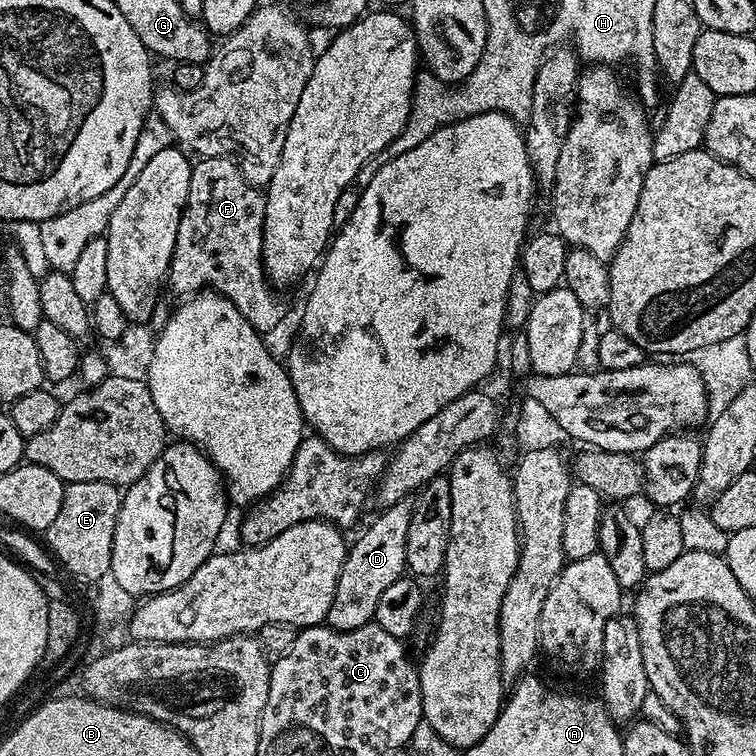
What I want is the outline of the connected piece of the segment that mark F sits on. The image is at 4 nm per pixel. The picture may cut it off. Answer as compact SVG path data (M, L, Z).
M205 156L197 159L190 174L190 194L182 218L178 222L178 238L172 255L172 266L168 269L167 283L172 284L180 298L191 298L198 292L211 290L225 296L250 322L257 332L268 334L284 320L284 304L276 297L277 289L264 272L264 219L266 218L266 196L257 185L242 174L232 160L224 156Z

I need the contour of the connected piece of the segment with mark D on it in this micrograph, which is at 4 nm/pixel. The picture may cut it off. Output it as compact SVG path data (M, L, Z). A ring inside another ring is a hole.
M406 499L383 509L379 513L381 516L356 541L351 541L348 557L344 559L342 574L338 578L338 590L334 590L334 602L330 602L327 627L345 632L373 623L378 598L382 598L383 592L399 576L405 575L406 534L410 534L412 506L413 501Z

